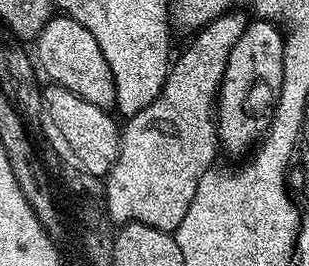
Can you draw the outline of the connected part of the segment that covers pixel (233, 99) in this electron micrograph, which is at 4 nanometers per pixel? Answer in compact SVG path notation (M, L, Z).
M254 18L247 23L244 34L240 34L236 46L232 46L232 54L228 54L228 66L224 70L222 85L218 87L216 127L218 143L225 151L227 148L230 152L249 153L269 128L278 95L282 92L282 73L286 70L287 55L283 33L275 21Z

